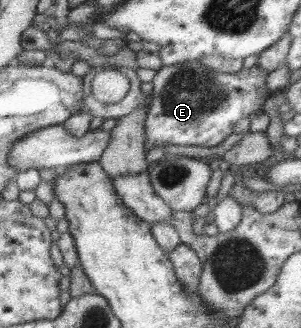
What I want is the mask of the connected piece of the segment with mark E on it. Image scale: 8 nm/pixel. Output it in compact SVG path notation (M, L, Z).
M184 61L174 65L164 65L156 71L152 78L151 98L147 103L144 125L145 153L150 147L162 145L198 145L204 147L216 146L232 134L232 126L238 119L248 118L250 113L262 111L262 104L267 98L267 73L260 67L246 69L243 67L237 73L218 73L212 71L199 61Z

